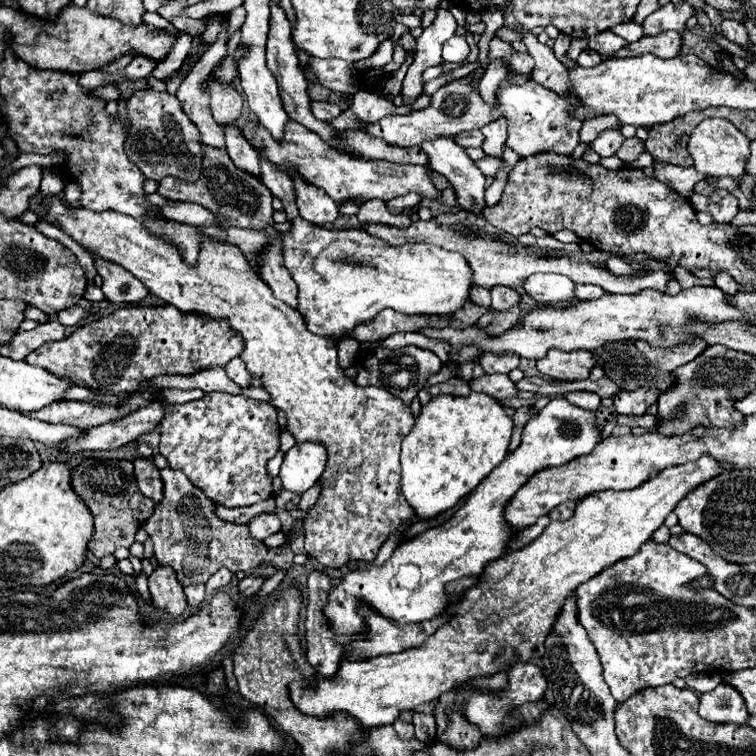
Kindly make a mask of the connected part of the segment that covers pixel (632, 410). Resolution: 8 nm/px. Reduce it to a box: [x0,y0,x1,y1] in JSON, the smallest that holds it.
[613,388,659,414]

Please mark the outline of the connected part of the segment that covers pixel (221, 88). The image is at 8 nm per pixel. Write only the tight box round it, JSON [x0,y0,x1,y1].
[209,80,243,126]

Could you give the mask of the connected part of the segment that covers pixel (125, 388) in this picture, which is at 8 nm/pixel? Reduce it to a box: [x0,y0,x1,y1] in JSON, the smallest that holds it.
[25,304,243,394]

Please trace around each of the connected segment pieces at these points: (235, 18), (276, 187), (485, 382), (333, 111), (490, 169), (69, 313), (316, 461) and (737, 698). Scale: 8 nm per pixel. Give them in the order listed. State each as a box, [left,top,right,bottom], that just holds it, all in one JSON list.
[[227,8,245,38],[261,156,299,220],[469,374,519,400],[311,102,341,120],[475,156,503,178],[57,306,87,326],[279,442,327,494],[699,684,749,724]]

